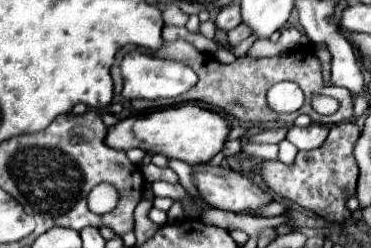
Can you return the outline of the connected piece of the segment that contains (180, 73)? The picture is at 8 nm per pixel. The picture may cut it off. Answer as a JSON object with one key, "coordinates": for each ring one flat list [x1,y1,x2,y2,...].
{"coordinates":[[131,52,123,58,121,74,125,80,125,86,121,92,123,98,147,98,147,100,175,98,197,84,197,74,185,64,179,64,175,60,159,60,159,58,141,54,141,52]]}

